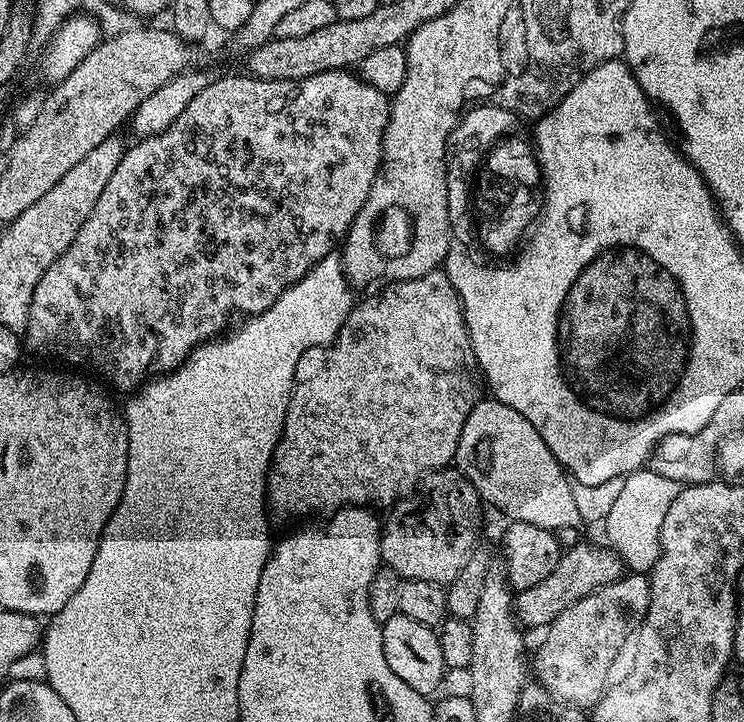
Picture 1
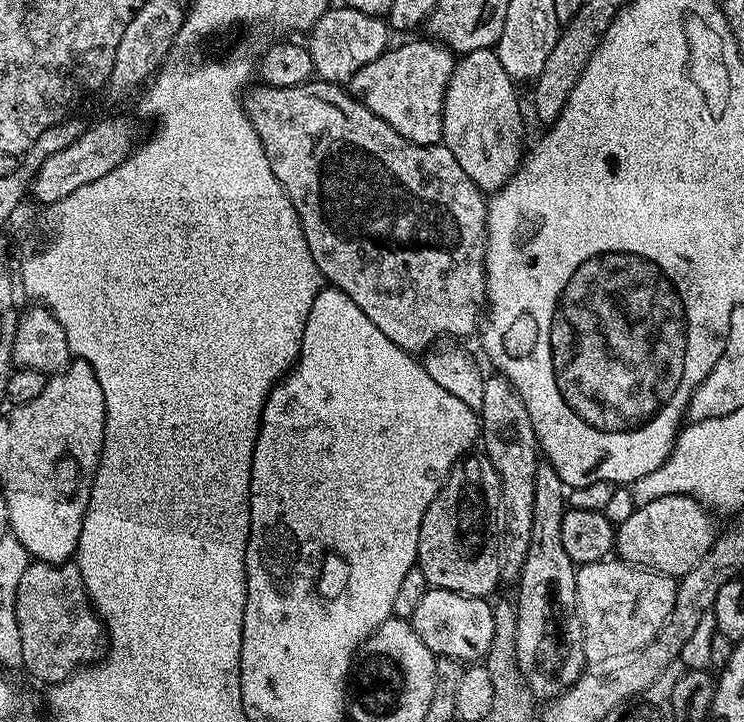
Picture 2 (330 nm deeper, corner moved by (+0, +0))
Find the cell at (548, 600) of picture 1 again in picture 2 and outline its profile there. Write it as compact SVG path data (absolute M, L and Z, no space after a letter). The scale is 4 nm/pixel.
M692 496L654 498L654 502L636 506L630 518L616 528L615 555L627 564L648 568L673 578L685 576L710 550L718 528L712 525L713 513Z

